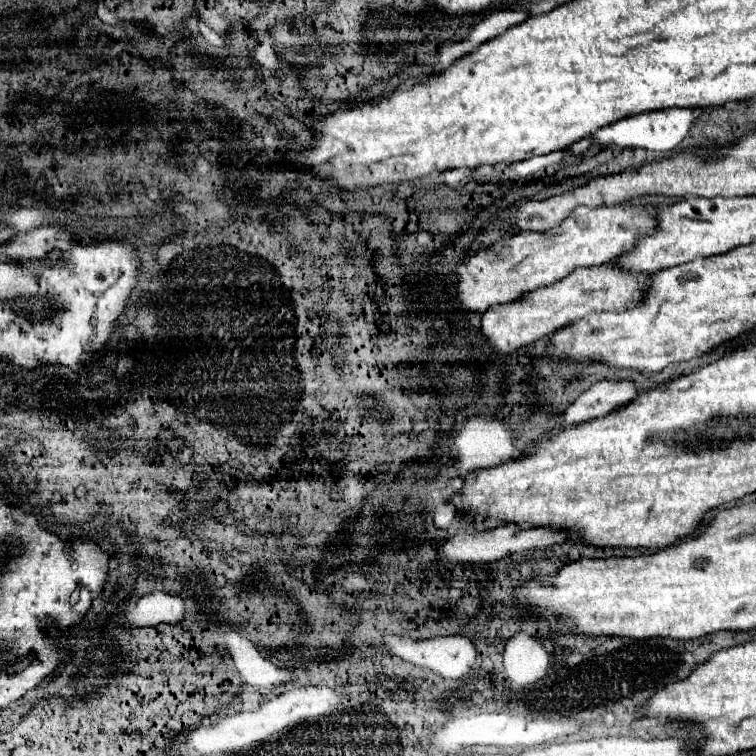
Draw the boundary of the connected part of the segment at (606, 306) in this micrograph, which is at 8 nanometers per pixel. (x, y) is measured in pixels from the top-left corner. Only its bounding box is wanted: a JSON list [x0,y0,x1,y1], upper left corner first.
[482,262,650,352]

